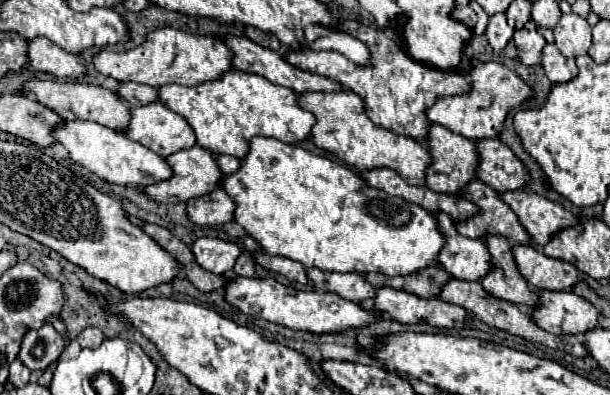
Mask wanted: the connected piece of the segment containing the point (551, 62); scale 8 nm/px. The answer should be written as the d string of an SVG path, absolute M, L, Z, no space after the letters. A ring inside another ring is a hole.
M546 44L542 50L542 66L546 70L546 76L550 82L568 82L578 74L576 60L566 58L560 54L560 50L554 44Z

